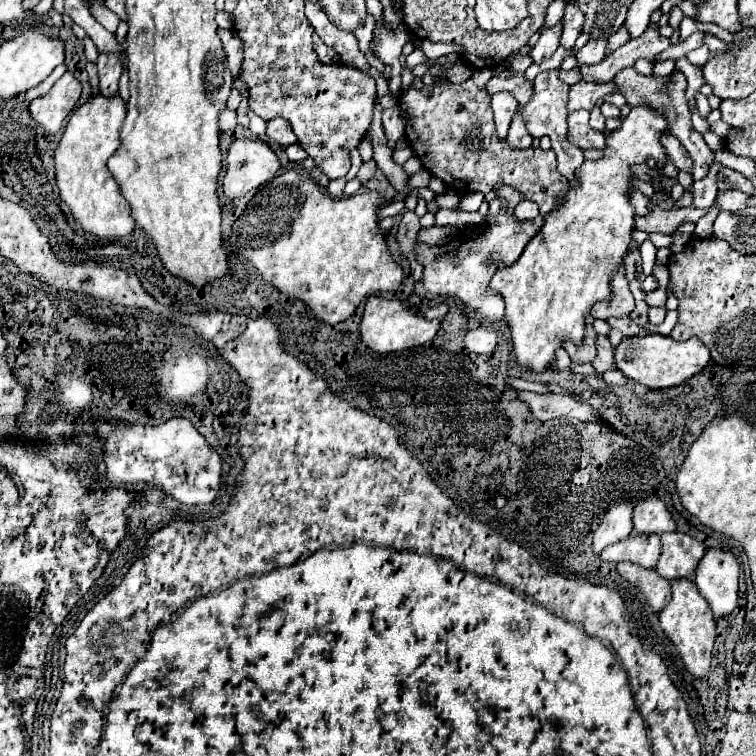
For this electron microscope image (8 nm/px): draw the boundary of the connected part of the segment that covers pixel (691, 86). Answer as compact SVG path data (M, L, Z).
M686 57L676 60L676 69L682 72L687 80L686 97L688 98L690 111L696 110L695 94L700 90L705 80L702 74L702 67L695 66L688 62Z

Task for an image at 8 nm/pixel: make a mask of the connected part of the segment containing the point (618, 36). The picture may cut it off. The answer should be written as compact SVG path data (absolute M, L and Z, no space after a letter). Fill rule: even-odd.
M622 26L616 34L612 34L612 38L610 38L610 46L608 46L608 52L612 52L612 50L620 48L622 44L626 44L628 38L630 38L630 34L628 34L628 30Z

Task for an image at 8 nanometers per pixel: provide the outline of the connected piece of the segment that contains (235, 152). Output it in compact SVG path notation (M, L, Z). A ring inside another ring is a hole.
M232 138L226 154L224 192L228 198L240 198L264 182L280 168L276 152L258 138Z

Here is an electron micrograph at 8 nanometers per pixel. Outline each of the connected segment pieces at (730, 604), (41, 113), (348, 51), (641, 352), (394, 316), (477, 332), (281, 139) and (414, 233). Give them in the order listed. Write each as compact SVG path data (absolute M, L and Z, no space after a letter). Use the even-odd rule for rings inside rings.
M710 548L700 560L694 582L716 618L728 616L738 604L740 566L732 552Z
M72 72L64 76L46 92L30 102L32 118L46 128L48 134L56 134L62 128L62 120L74 110L80 98L80 82Z
M306 2L306 18L314 26L316 34L324 40L324 44L334 48L340 54L340 60L344 64L358 68L362 72L368 70L368 62L364 58L364 54L358 50L358 40L354 38L354 34L336 28L328 20L328 16L324 14L324 10L320 8L318 2Z
M636 334L630 338L622 338L622 346L618 344L614 348L614 360L616 360L616 368L622 370L622 374L626 378L632 378L640 384L646 384L652 390L658 388L670 388L670 386L678 386L684 380L696 376L698 372L704 370L704 366L710 362L710 354L708 348L696 340L668 340L670 336L662 336L662 334ZM622 356L622 358L620 358Z
M380 296L368 298L366 310L364 310L364 316L360 322L362 342L380 354L400 352L400 350L408 350L408 348L432 342L436 338L438 330L440 330L440 320L426 320L426 318L418 316L410 306L406 306L406 302L386 300Z
M482 328L470 330L464 339L465 348L469 352L474 352L481 355L493 352L497 346L498 340L494 342L492 332L494 331Z
M274 118L274 120L270 120L270 122L268 122L268 128L266 128L266 134L268 134L274 142L278 142L280 146L290 146L290 144L296 144L296 142L298 142L296 134L292 132L290 124L288 124L284 118Z
M408 210L408 212L404 212L402 222L400 222L400 228L398 228L398 234L396 234L398 244L400 244L402 252L404 252L404 256L410 260L412 276L414 276L416 282L422 280L422 266L418 264L416 252L414 252L414 246L416 246L416 242L418 242L418 230L420 230L420 228L422 228L422 226L420 226L420 222L418 222L416 212Z

